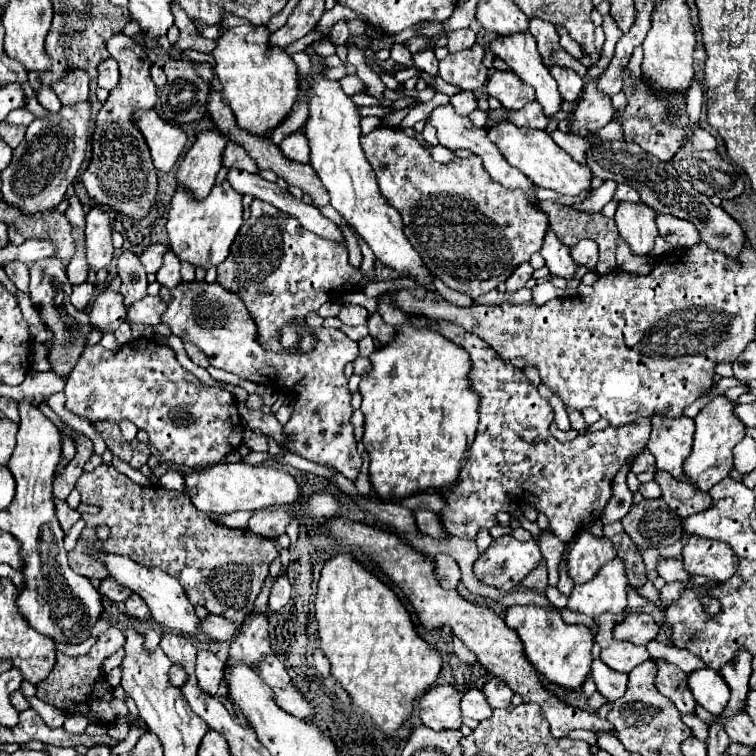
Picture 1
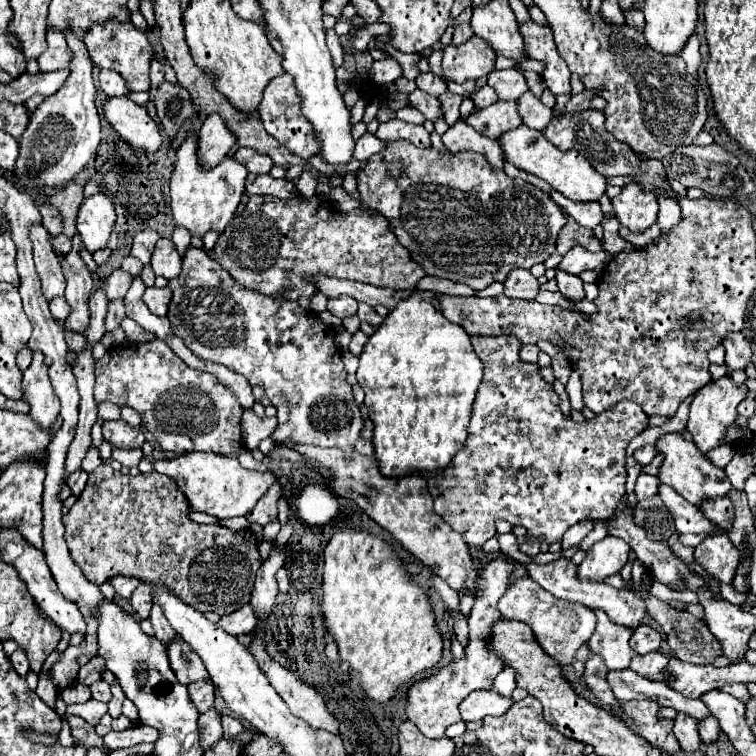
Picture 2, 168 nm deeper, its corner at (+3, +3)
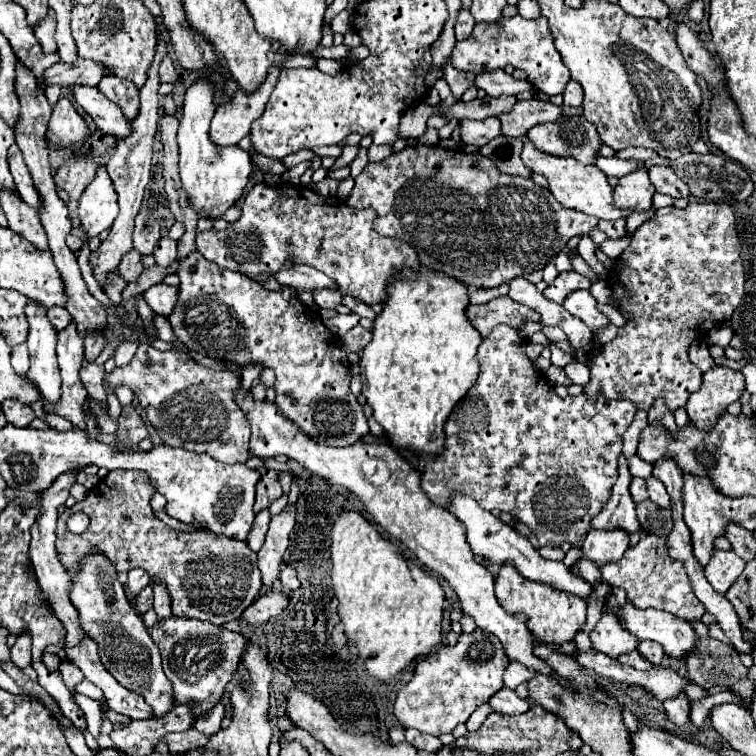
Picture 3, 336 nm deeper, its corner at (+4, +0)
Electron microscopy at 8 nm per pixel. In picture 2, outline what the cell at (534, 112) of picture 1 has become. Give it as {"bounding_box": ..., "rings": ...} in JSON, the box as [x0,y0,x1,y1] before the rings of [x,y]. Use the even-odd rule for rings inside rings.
{"bounding_box":[466,100,522,140],"rings":[[[498,100],[492,106],[486,106],[482,110],[476,110],[474,114],[470,114],[466,118],[466,122],[476,128],[478,132],[482,132],[484,136],[498,140],[500,134],[514,130],[516,126],[522,124],[522,118],[516,110],[516,102],[502,102]]]}

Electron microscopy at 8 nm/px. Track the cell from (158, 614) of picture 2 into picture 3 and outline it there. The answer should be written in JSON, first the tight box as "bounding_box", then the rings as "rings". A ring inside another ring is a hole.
{"bounding_box":[153,583,171,619],"rings":[[[153,583],[153,591],[155,591],[155,603],[153,603],[153,609],[157,613],[157,619],[167,619],[171,617],[171,599],[169,599],[169,593],[165,589],[163,583]]]}

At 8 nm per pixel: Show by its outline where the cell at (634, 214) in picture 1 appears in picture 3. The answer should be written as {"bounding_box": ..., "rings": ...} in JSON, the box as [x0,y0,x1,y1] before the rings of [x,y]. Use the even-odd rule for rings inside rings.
{"bounding_box":[613,169,655,213],"rings":[[[637,169],[619,179],[617,187],[613,189],[613,201],[617,209],[629,213],[647,213],[653,207],[655,187],[649,181],[647,169]]]}

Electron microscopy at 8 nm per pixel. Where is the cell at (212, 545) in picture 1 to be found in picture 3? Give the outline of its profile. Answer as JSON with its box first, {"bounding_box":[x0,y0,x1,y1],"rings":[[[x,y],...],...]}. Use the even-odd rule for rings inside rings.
{"bounding_box":[55,471,261,625],"rings":[[[111,471],[81,503],[75,503],[59,515],[55,541],[59,561],[67,571],[75,571],[81,567],[83,557],[101,553],[117,573],[141,567],[149,573],[151,581],[165,583],[171,595],[173,615],[177,617],[209,621],[215,625],[239,619],[261,589],[257,553],[239,539],[215,535],[211,531],[183,533],[167,527],[153,515],[149,505],[155,493],[157,489],[145,471]],[[77,511],[87,513],[91,519],[91,525],[81,535],[67,529],[67,519]]]}

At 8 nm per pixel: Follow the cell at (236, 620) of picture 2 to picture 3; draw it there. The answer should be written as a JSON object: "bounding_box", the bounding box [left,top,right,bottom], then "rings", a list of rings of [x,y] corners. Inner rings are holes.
{"bounding_box":[241,591,289,627],"rings":[[[269,591],[265,595],[261,595],[259,599],[255,599],[245,611],[243,611],[243,617],[241,621],[251,625],[251,627],[257,627],[257,625],[263,625],[267,623],[271,617],[279,615],[289,603],[289,597],[281,591]]]}

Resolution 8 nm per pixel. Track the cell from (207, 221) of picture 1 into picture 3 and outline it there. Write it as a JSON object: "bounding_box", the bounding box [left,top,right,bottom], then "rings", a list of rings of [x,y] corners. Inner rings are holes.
{"bounding_box":[179,79,251,217],"rings":[[[199,79],[193,87],[185,93],[185,105],[181,111],[181,125],[179,125],[179,175],[181,175],[181,189],[189,197],[189,205],[201,213],[209,213],[213,217],[221,217],[231,205],[239,201],[243,189],[251,175],[251,157],[237,145],[233,147],[217,147],[209,141],[209,123],[215,113],[213,105],[213,87],[207,79]]]}

